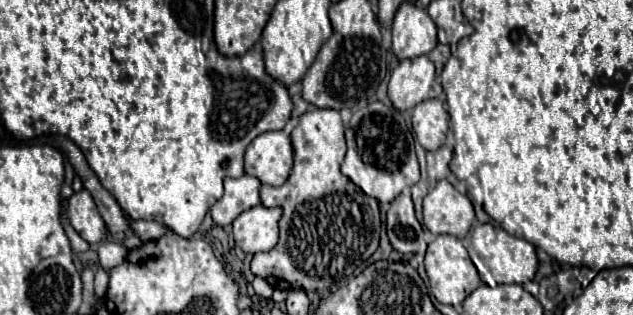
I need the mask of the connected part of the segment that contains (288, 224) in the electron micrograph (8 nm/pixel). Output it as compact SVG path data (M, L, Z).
M311 109L301 115L299 125L290 134L295 163L289 179L280 187L263 184L260 188L261 203L265 207L281 206L285 209L279 221L279 243L267 251L253 255L251 271L257 277L267 279L277 289L303 289L303 291L321 291L329 289L333 283L349 277L363 261L367 261L379 247L381 219L377 199L367 195L357 195L355 185L341 173L341 163L345 159L345 137L343 121L335 109Z

